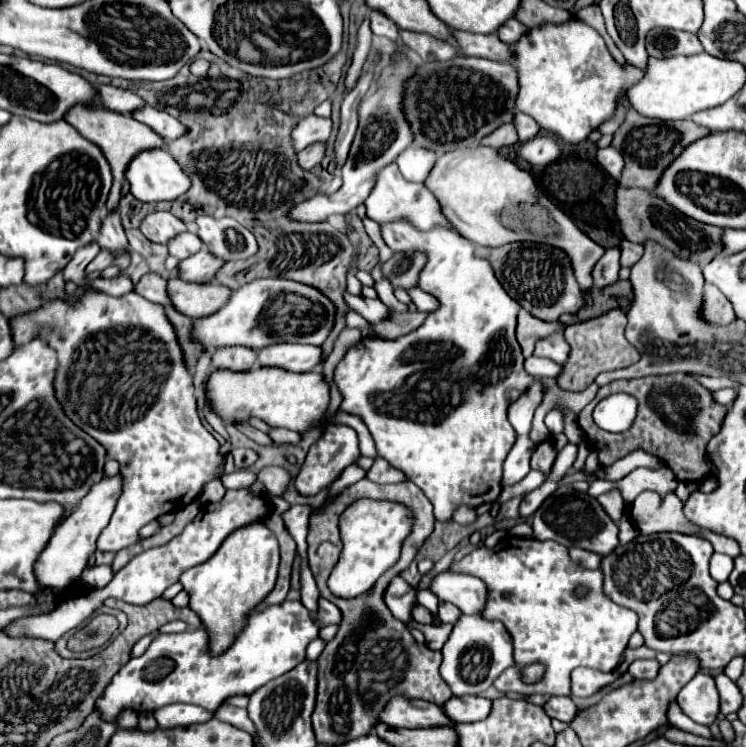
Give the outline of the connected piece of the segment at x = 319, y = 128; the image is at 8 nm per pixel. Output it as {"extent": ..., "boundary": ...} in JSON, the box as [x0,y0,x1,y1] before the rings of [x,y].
{"extent":[292,115,332,151],"boundary":[[[308,115],[308,117],[300,119],[300,123],[292,131],[296,151],[302,151],[310,143],[326,141],[330,137],[330,131],[332,131],[330,119],[324,119],[324,117],[318,117],[318,115]]]}

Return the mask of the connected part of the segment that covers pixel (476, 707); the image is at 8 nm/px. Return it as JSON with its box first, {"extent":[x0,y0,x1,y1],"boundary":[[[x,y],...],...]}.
{"extent":[444,695,492,723],"boundary":[[[472,695],[452,697],[448,703],[444,703],[444,711],[454,723],[472,723],[488,717],[488,711],[492,711],[492,701]]]}

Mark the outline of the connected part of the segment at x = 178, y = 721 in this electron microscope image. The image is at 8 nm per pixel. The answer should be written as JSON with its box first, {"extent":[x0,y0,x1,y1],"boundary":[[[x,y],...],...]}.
{"extent":[154,703,206,729],"boundary":[[[174,703],[174,705],[166,705],[162,709],[156,709],[154,717],[156,717],[160,727],[170,729],[176,725],[190,725],[190,723],[206,721],[206,709],[202,709],[198,705]]]}

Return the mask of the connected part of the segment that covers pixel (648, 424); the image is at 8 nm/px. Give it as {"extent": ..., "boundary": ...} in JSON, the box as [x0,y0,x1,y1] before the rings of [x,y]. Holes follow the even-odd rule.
{"extent":[580,373,728,483],"boundary":[[[672,373],[660,377],[642,377],[642,379],[622,379],[612,381],[606,387],[606,393],[598,393],[598,397],[586,405],[580,413],[580,427],[586,439],[596,447],[598,461],[604,467],[610,467],[618,459],[628,453],[642,449],[668,465],[676,479],[682,483],[700,483],[712,471],[712,465],[706,459],[708,441],[720,431],[720,423],[724,423],[724,415],[728,413],[726,405],[714,401],[712,391],[700,385],[690,373]],[[610,393],[630,393],[638,399],[638,415],[632,427],[624,433],[606,433],[592,421],[592,409],[602,397]]]}

